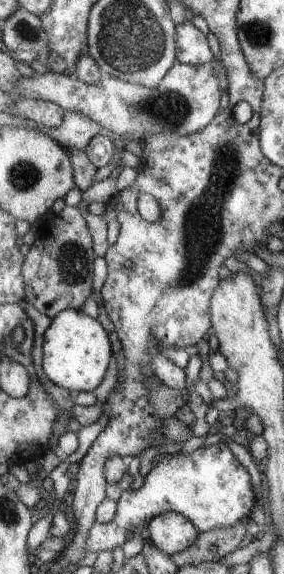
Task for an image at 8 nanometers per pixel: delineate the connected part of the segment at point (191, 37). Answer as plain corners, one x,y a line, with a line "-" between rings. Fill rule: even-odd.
189,21
176,27
177,60
191,66
211,64
215,61
205,35

